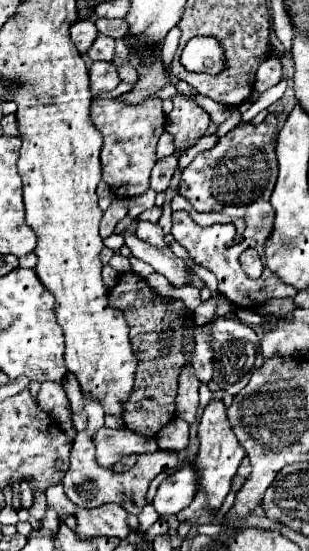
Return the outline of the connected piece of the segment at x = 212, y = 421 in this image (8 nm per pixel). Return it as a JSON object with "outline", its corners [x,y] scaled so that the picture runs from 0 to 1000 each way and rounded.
{"outline":[[[683,728],[663,739],[638,789],[644,789],[644,822],[625,844],[638,851],[638,891],[657,891],[670,898],[670,924],[702,931],[748,887],[748,869],[767,858],[767,848],[793,826],[793,815],[773,808],[761,786],[748,782],[722,728]]]}

